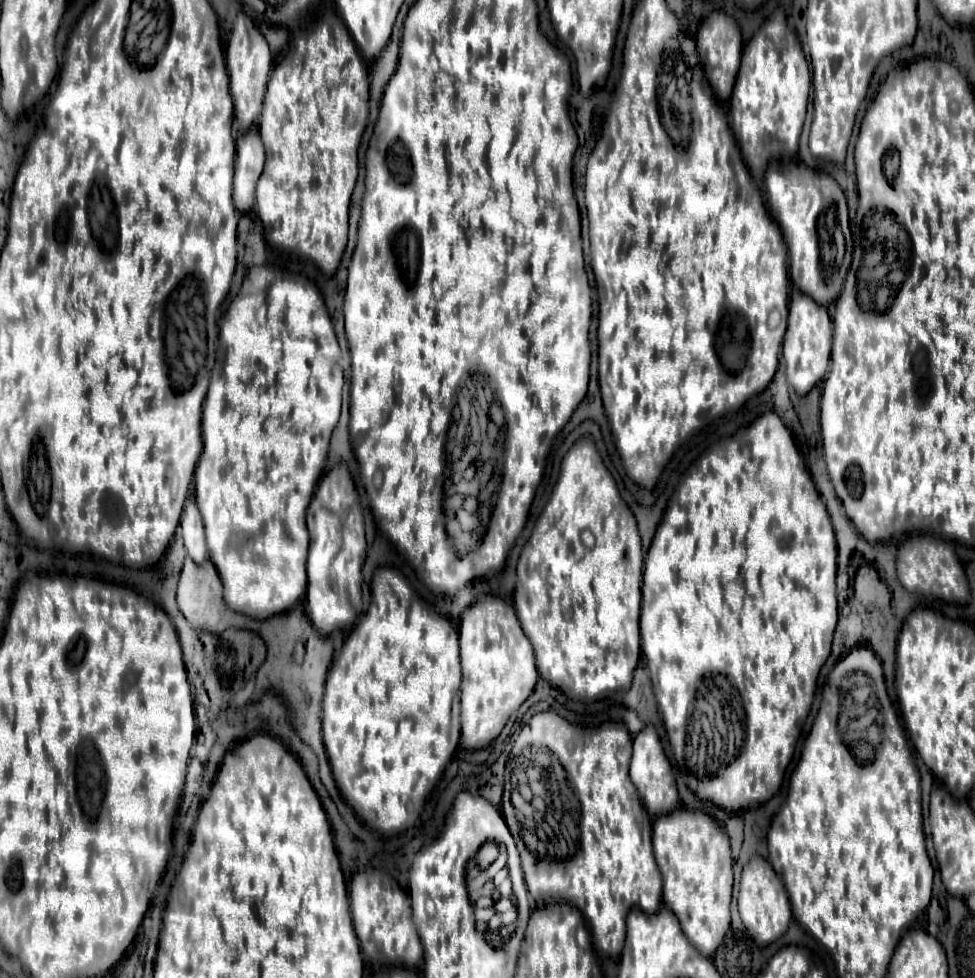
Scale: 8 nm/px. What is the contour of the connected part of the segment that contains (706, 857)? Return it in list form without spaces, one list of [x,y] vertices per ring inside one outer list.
[[[676,810],[664,818],[654,820],[652,832],[654,858],[664,880],[664,906],[676,914],[682,932],[692,942],[692,946],[706,958],[712,958],[720,942],[730,928],[730,900],[732,900],[732,852],[728,836],[720,830],[718,822],[706,816],[702,810]]]

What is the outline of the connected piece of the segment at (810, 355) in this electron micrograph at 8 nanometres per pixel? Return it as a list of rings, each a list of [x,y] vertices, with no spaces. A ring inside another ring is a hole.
[[[798,290],[790,298],[790,318],[784,336],[782,358],[786,362],[786,380],[798,396],[806,396],[820,380],[826,378],[832,346],[832,320],[826,306],[816,306],[812,298],[804,298]]]

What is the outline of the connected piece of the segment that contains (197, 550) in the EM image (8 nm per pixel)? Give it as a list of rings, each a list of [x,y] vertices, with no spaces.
[[[192,498],[186,500],[184,514],[182,514],[182,520],[180,520],[180,532],[182,532],[186,554],[194,560],[194,564],[202,564],[204,560],[208,560],[204,524],[202,524],[200,512],[198,512]]]

